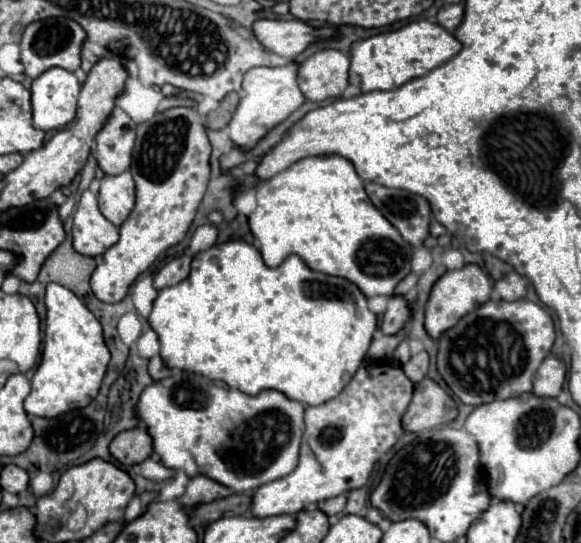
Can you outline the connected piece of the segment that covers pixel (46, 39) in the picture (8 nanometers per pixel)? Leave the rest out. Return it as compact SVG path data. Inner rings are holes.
M51 17L45 21L37 21L25 27L21 37L21 63L25 67L25 75L29 79L39 77L43 71L51 67L63 67L67 71L75 71L81 65L81 47L87 39L83 27L69 17Z

